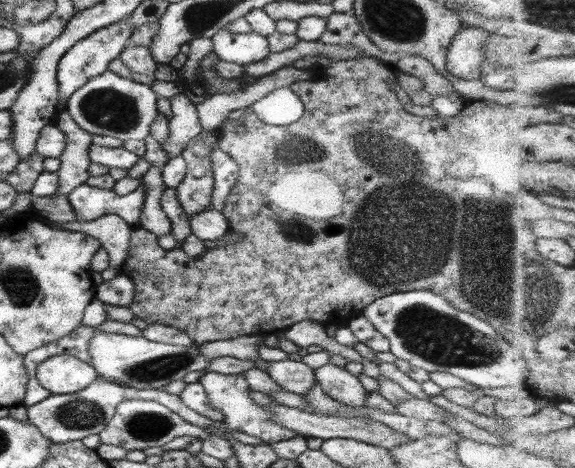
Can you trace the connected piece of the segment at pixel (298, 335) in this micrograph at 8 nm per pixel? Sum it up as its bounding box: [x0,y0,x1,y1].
[274,320,364,364]

